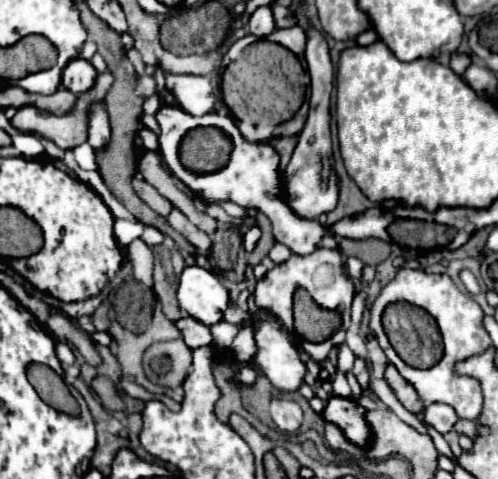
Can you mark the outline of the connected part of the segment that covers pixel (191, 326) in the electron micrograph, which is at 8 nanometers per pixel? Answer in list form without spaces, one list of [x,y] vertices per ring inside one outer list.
[[[182,317],[174,325],[180,329],[182,339],[190,349],[196,349],[202,345],[212,345],[212,335],[210,335],[208,327],[202,325],[200,321],[196,321],[192,317]]]

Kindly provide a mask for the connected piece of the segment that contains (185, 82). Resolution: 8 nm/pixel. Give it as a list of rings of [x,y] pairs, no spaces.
[[[166,75],[166,87],[178,107],[190,115],[206,115],[214,109],[214,89],[204,75]]]

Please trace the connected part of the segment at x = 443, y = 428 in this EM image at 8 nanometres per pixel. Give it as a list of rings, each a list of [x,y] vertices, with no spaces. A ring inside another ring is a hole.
[[[432,403],[422,411],[422,421],[430,427],[434,427],[438,433],[448,433],[452,431],[454,423],[458,421],[456,411],[450,405],[442,405],[442,403]]]

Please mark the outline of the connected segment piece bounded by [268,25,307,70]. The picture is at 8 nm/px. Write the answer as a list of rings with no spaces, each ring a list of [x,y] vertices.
[[[296,25],[296,27],[290,27],[290,29],[276,29],[276,31],[272,31],[268,35],[268,39],[272,39],[274,43],[280,43],[284,47],[288,47],[300,59],[304,69],[307,69],[307,63],[304,58],[304,45],[306,45],[304,27]]]

